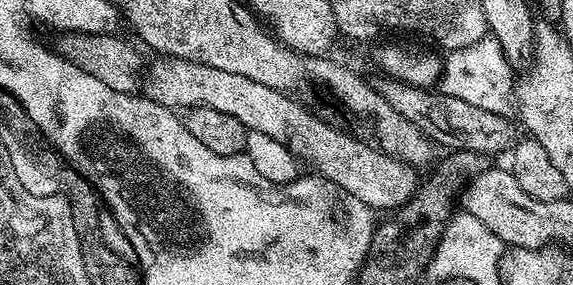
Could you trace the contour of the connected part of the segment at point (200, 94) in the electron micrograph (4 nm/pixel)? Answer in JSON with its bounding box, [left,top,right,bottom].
[148,57,419,212]

